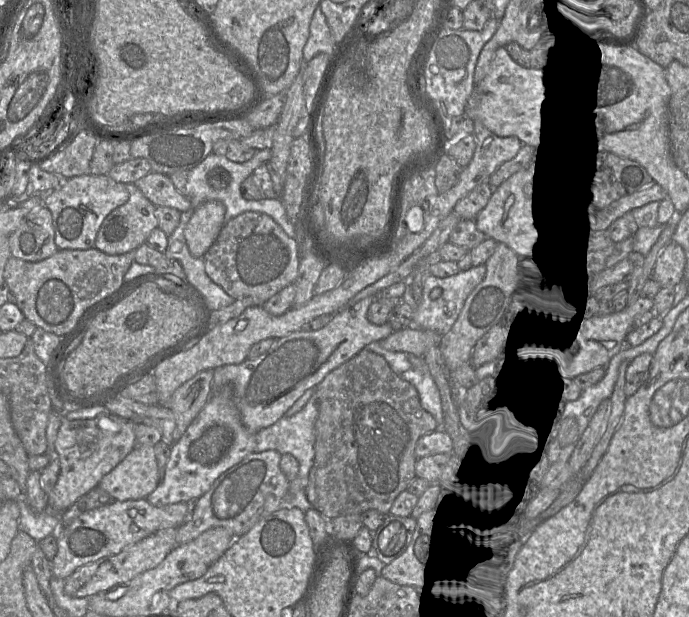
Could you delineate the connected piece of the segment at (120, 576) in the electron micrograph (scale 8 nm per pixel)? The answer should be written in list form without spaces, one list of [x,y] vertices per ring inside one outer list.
[[[178,527],[159,530],[116,555],[100,558],[78,568],[65,579],[65,593],[71,597],[90,597],[157,567],[176,546]]]

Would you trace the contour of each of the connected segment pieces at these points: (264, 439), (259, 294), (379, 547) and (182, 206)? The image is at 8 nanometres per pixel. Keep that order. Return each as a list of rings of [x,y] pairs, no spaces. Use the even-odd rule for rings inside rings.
[[[314,392],[298,413],[291,417],[283,416],[256,434],[255,452],[276,450],[281,454],[291,454],[298,460],[302,490],[308,484],[309,472],[314,463],[315,423],[318,413],[318,398]]]
[[[253,211],[241,213],[226,222],[203,259],[205,272],[214,283],[235,300],[252,298],[254,306],[263,306],[273,295],[293,284],[300,266],[299,245],[296,239],[289,237],[269,215]]]
[[[388,514],[383,524],[372,531],[372,547],[386,565],[404,554],[412,544],[419,528],[419,520],[408,516]]]
[[[151,171],[134,184],[155,207],[171,207],[180,212],[191,208],[191,202],[188,197],[177,191],[167,175]]]

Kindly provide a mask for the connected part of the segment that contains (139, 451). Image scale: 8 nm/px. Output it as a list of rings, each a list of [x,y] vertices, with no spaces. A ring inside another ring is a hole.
[[[154,446],[135,447],[111,472],[99,487],[114,500],[147,499],[160,483],[160,474]]]

